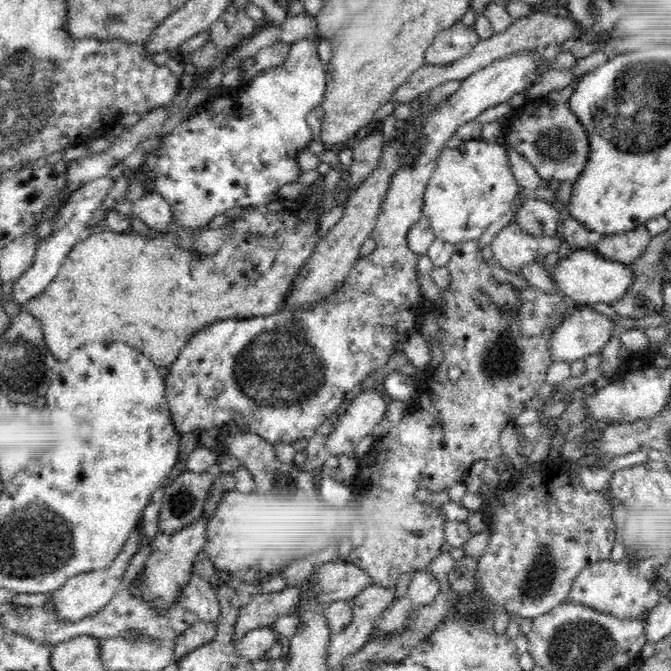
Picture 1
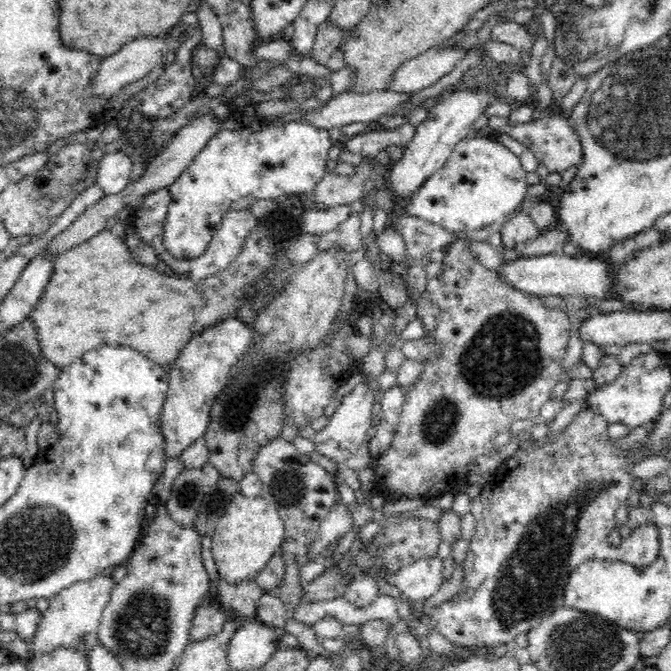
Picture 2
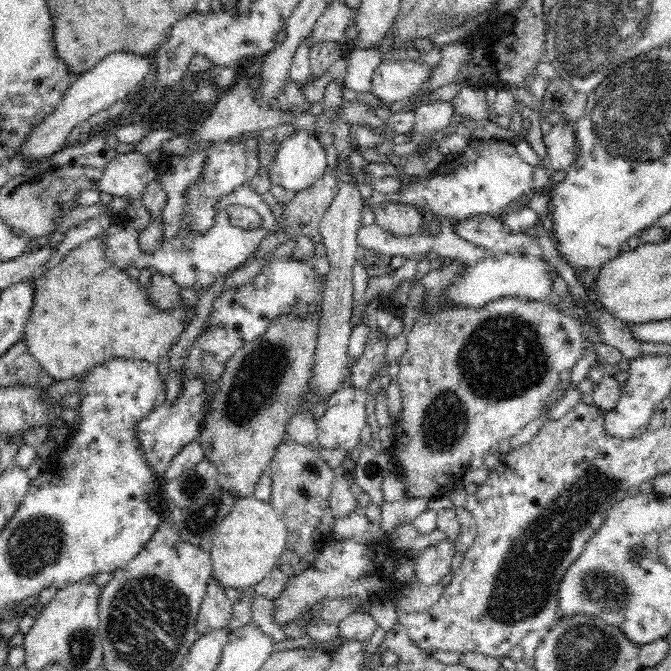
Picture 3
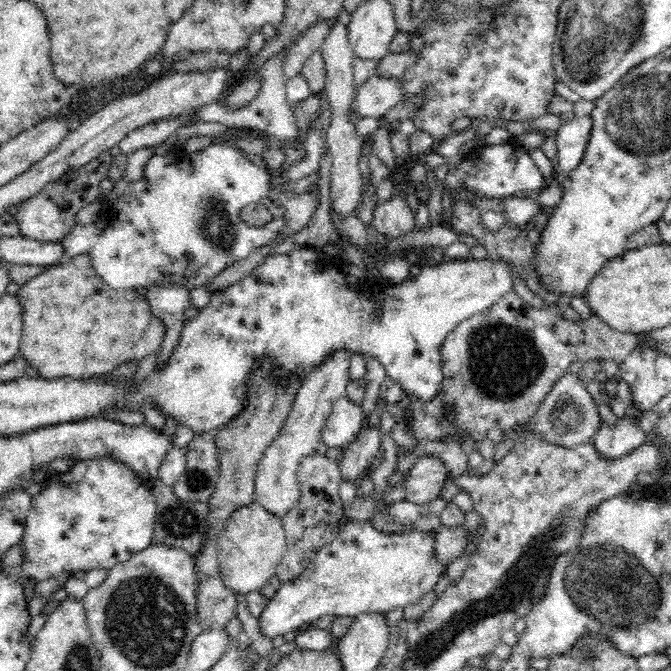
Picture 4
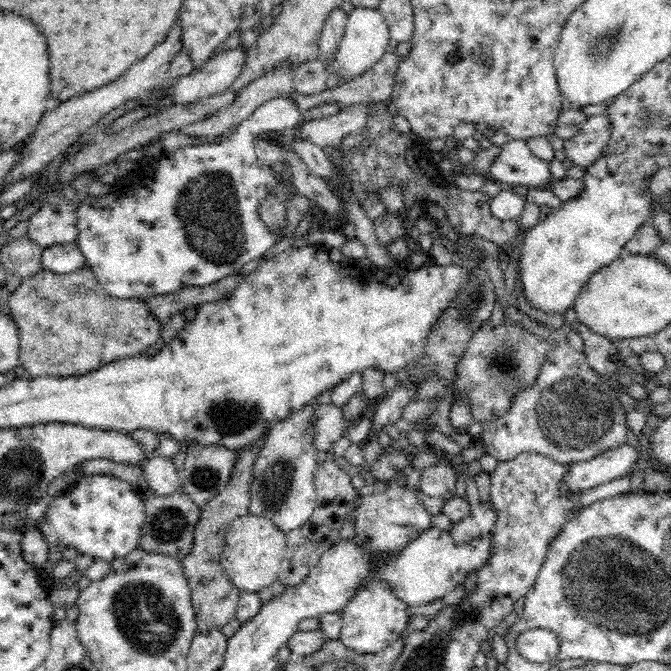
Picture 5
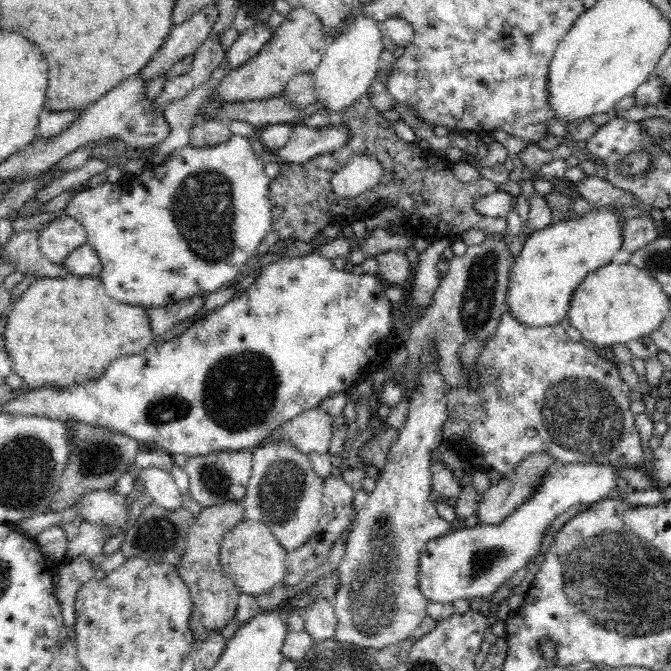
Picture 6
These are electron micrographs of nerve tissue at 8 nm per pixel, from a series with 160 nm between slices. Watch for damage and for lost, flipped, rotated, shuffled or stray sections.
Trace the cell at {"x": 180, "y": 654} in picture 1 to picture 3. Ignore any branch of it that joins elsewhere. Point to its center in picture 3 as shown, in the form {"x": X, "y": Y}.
{"x": 216, "y": 612}

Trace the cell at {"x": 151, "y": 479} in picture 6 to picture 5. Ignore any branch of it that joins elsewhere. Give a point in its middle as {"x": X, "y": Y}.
{"x": 163, "y": 476}

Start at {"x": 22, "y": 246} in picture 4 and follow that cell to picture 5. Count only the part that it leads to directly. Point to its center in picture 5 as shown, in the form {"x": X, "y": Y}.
{"x": 62, "y": 259}

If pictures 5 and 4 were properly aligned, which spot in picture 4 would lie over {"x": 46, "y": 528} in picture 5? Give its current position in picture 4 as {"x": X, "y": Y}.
{"x": 46, "y": 528}

